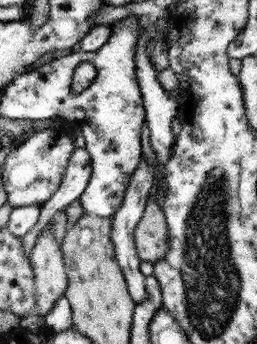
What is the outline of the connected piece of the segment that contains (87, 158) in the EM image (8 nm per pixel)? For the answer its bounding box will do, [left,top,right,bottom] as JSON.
[20,147,92,257]

